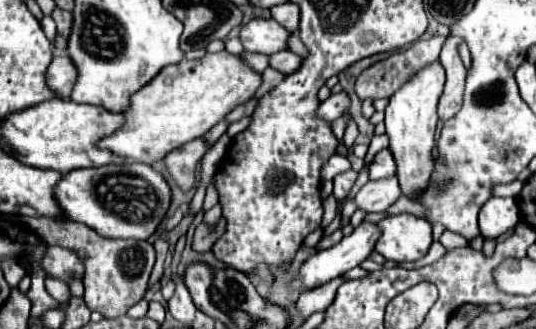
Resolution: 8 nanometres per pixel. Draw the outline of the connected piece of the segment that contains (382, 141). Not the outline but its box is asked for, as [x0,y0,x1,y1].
[365,135,389,163]

